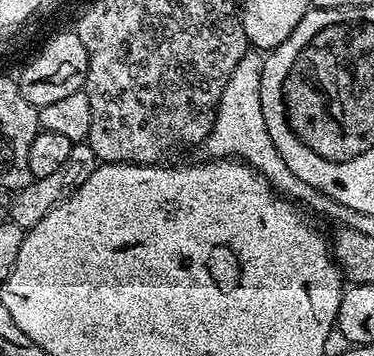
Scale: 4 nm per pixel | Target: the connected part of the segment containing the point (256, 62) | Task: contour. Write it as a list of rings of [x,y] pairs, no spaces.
[[[249,51],[237,63],[237,67],[229,75],[229,83],[225,83],[225,91],[219,104],[213,110],[211,133],[207,137],[206,148],[211,148],[216,158],[242,161],[251,169],[256,169],[275,190],[276,194],[303,206],[307,201],[309,183],[289,171],[285,159],[281,159],[281,151],[273,147],[273,139],[269,139],[269,127],[265,127],[265,115],[261,111],[261,75],[263,74],[264,54]]]

